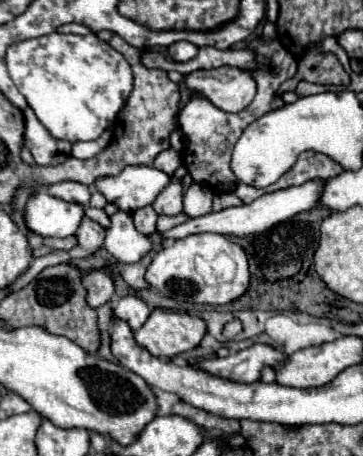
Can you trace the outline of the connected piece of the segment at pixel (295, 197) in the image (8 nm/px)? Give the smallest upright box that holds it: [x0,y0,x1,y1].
[162,181,324,239]

